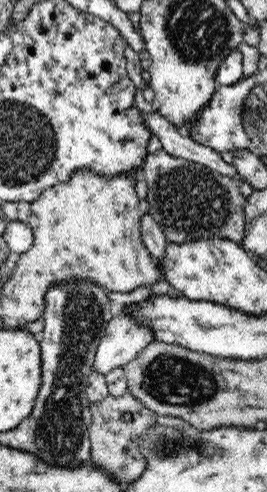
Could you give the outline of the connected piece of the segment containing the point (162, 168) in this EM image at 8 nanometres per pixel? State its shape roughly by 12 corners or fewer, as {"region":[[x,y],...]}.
{"region":[[146,156],[149,214],[167,242],[246,238],[238,181]]}

